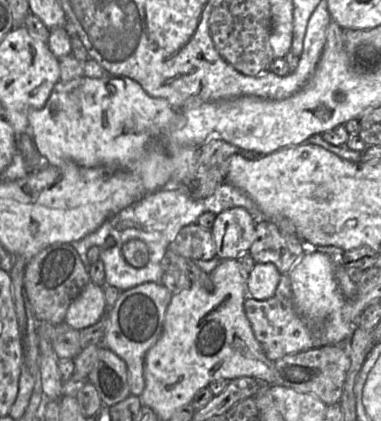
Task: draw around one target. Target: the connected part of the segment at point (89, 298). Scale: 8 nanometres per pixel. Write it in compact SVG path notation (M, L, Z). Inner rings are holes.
M90 281L70 303L64 319L70 327L82 330L97 323L107 313L109 308L103 287Z

